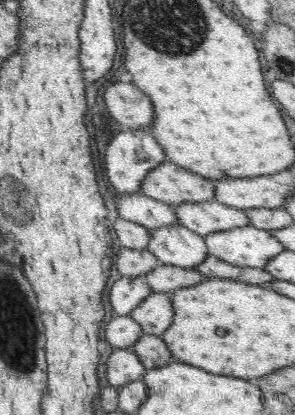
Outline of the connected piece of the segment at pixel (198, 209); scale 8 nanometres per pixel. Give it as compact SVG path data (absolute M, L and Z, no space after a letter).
M217 200L183 202L171 208L176 213L179 224L203 237L250 225L244 210L229 207Z

